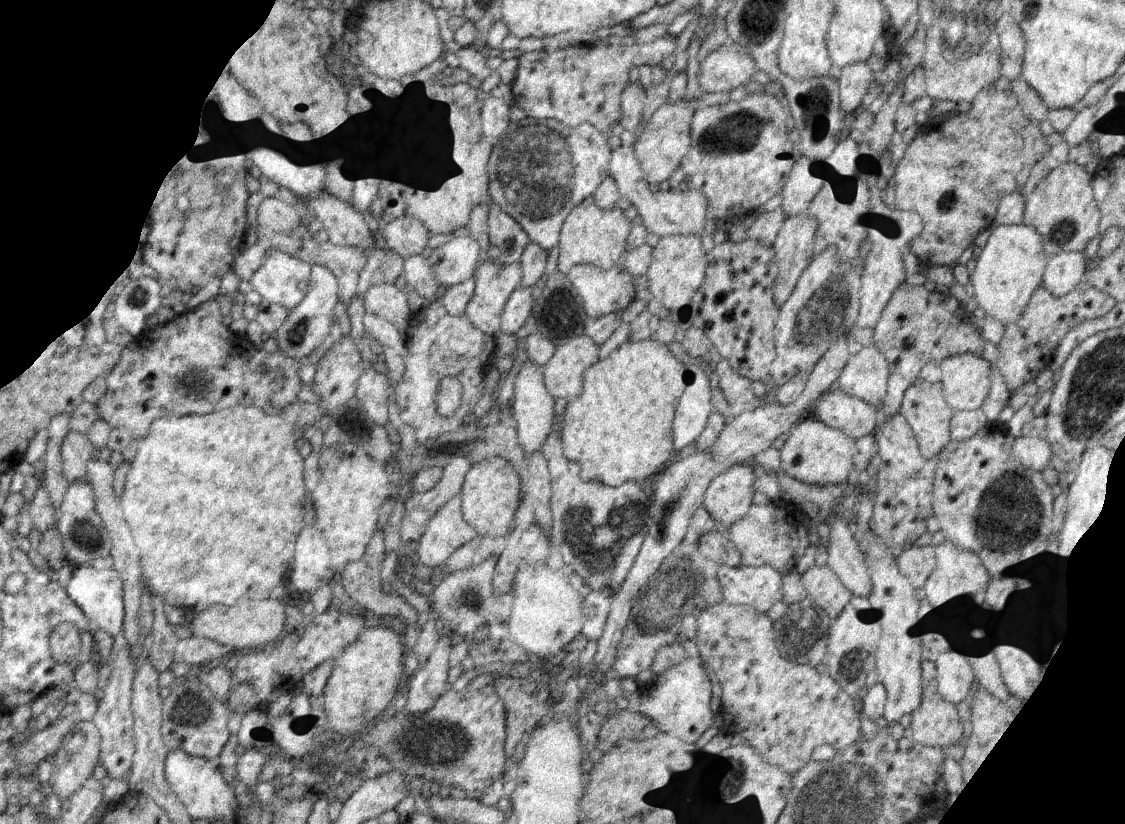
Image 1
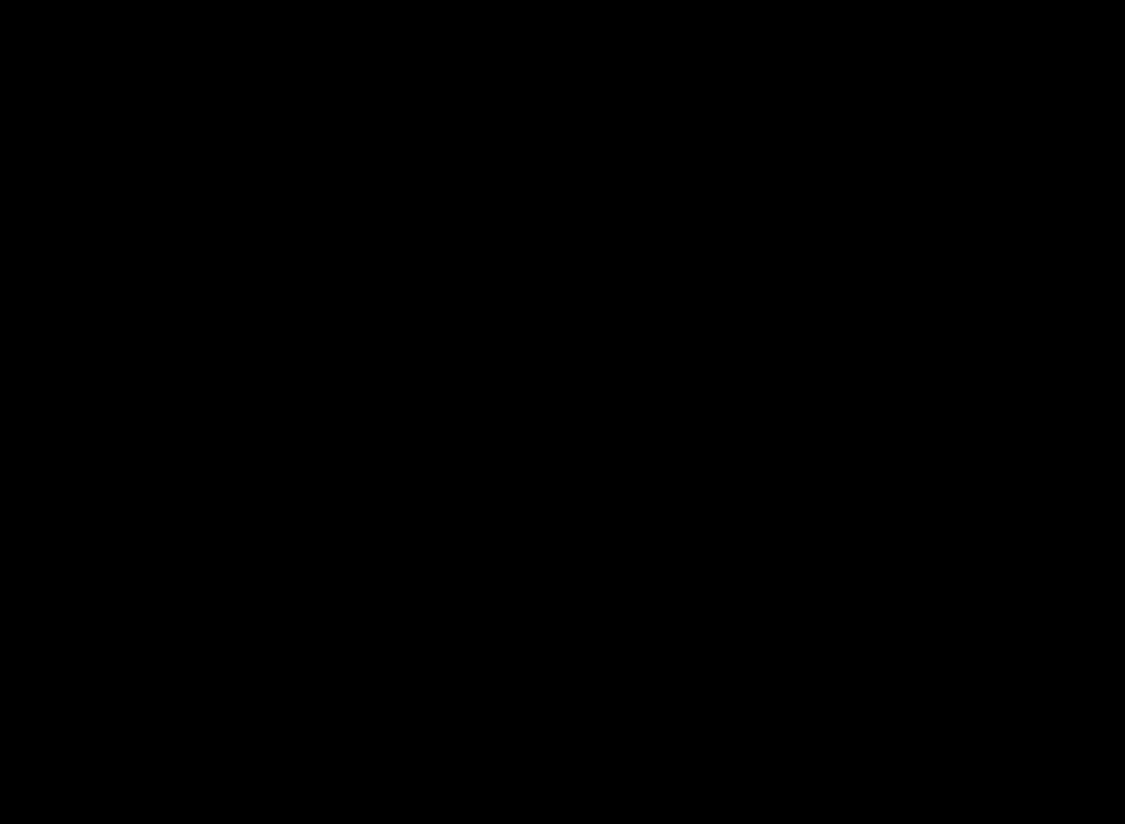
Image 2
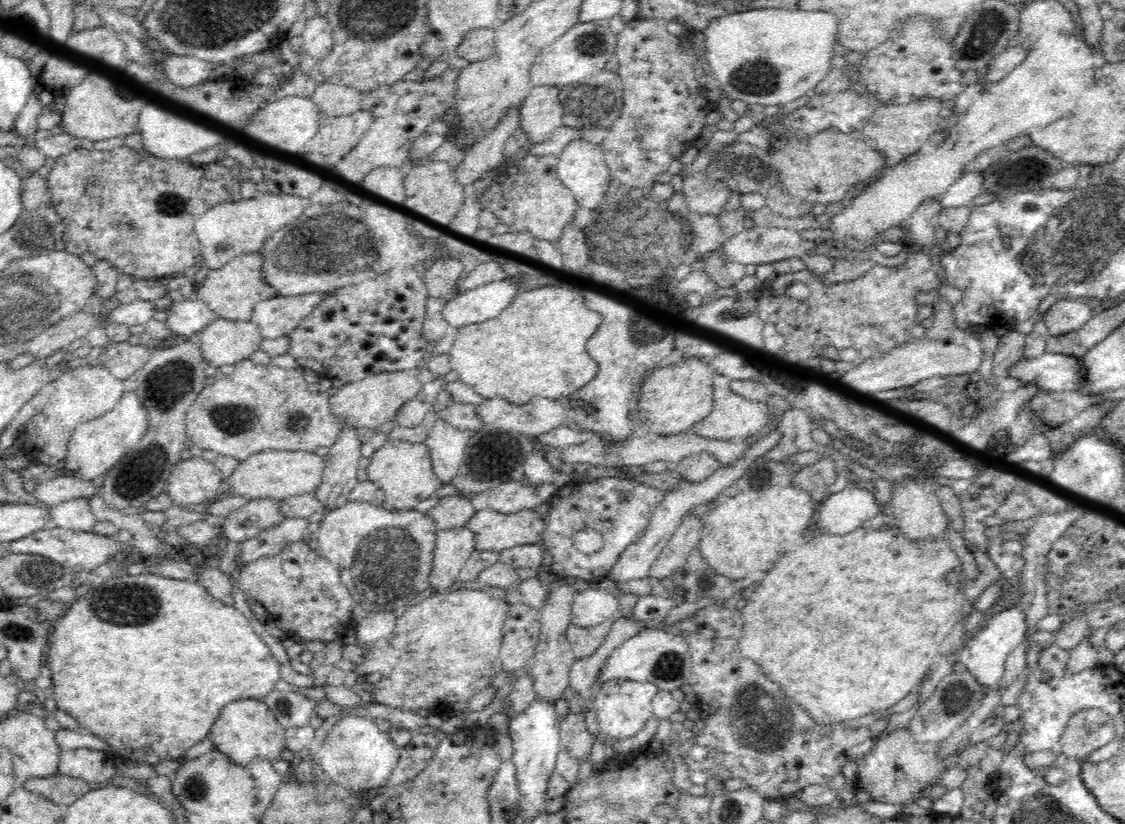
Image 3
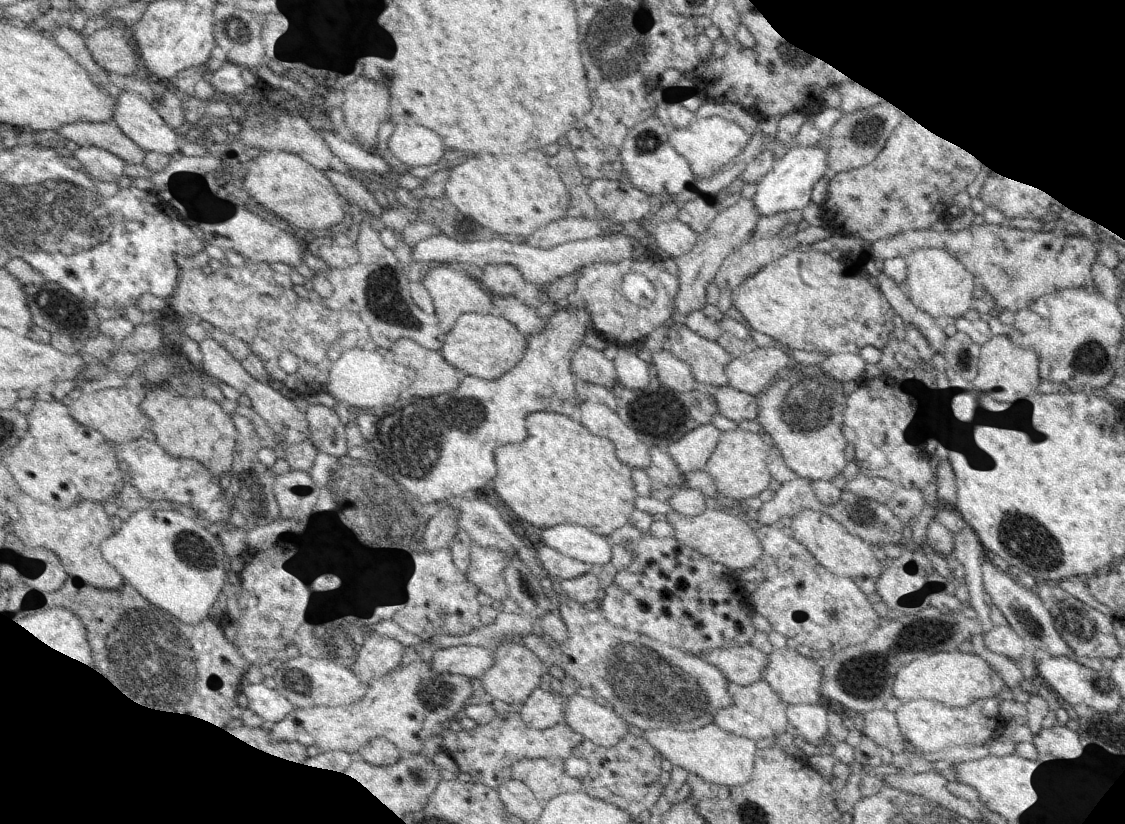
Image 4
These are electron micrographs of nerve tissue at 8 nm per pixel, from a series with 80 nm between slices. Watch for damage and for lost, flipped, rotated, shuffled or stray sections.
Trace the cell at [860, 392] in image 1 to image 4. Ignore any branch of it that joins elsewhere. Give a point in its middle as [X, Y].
[603, 725]

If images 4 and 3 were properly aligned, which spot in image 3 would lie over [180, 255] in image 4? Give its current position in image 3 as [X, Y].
[952, 299]

